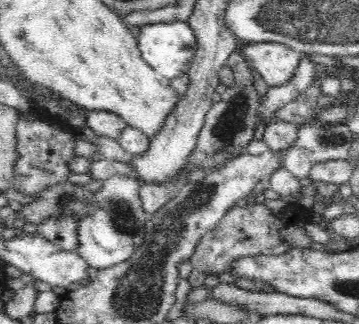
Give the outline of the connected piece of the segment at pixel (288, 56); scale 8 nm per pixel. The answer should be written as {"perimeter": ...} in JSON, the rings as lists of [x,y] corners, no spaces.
{"perimeter":[[[243,42],[239,50],[269,88],[288,83],[300,64],[301,53],[278,42]]]}

